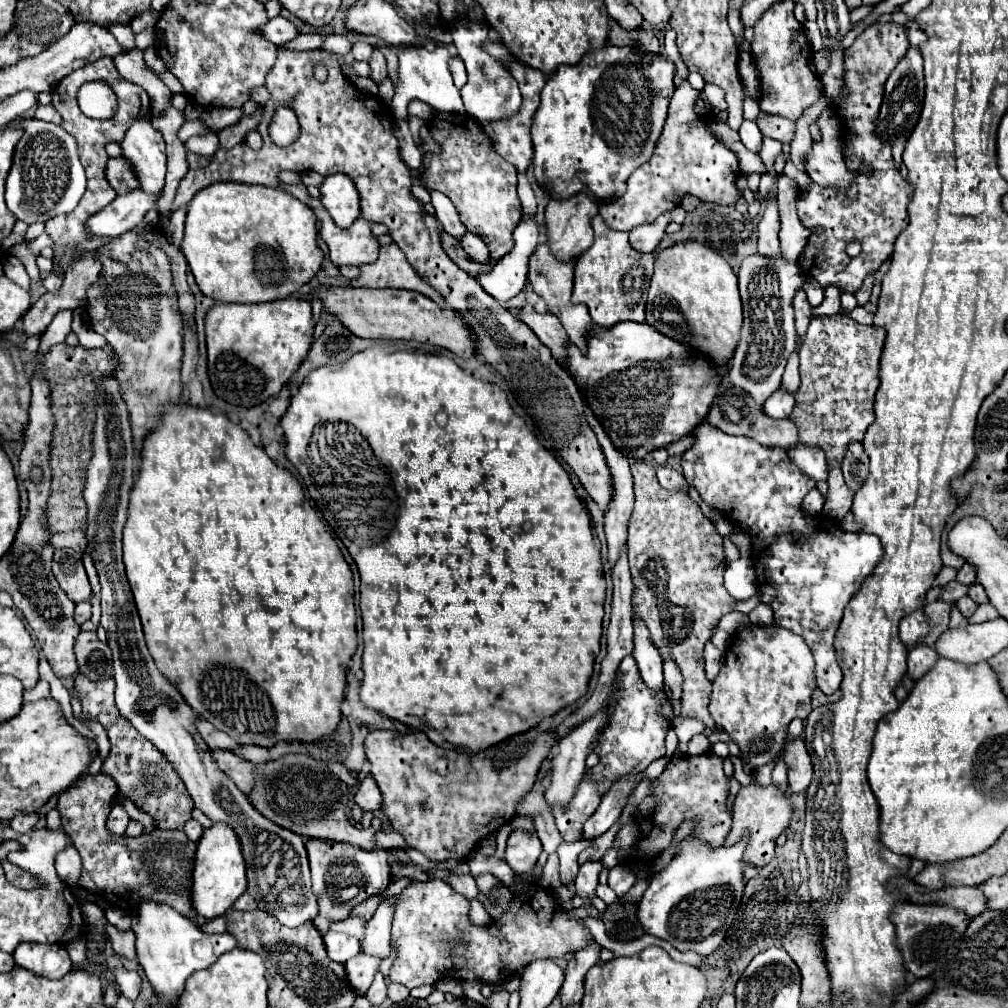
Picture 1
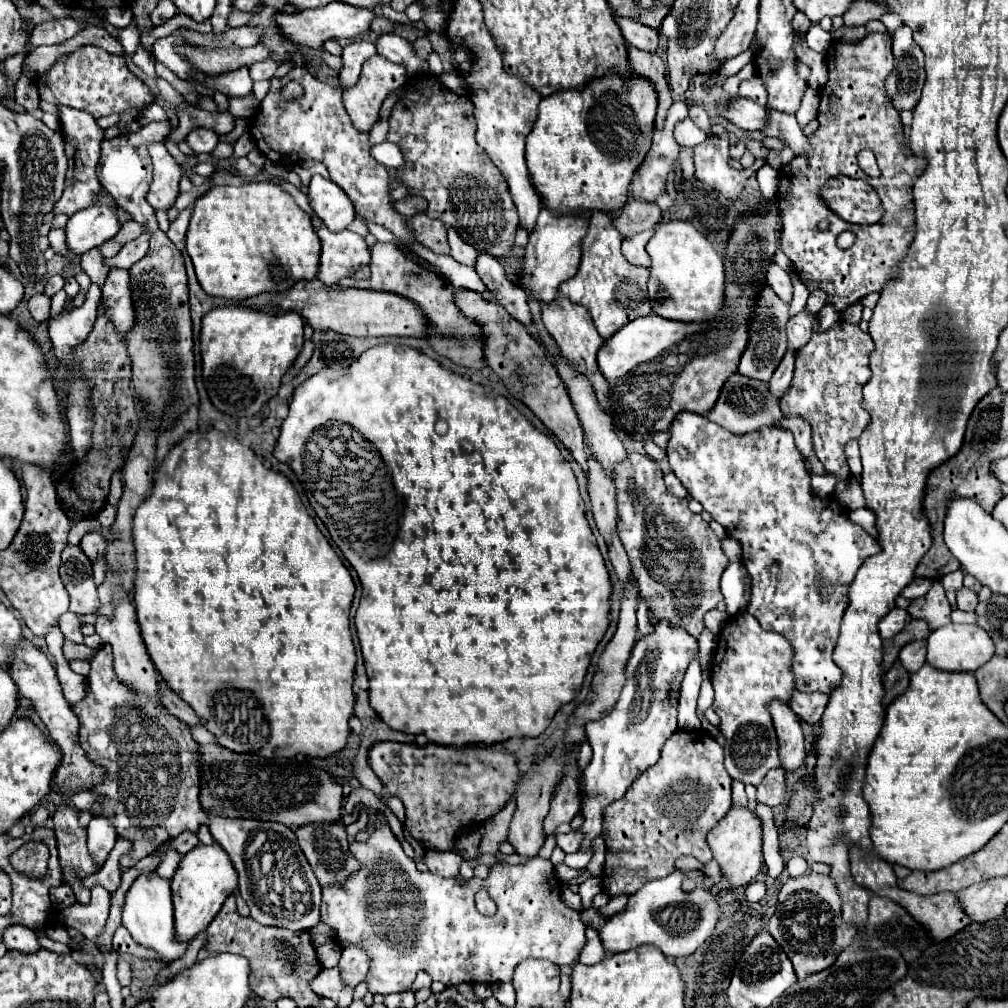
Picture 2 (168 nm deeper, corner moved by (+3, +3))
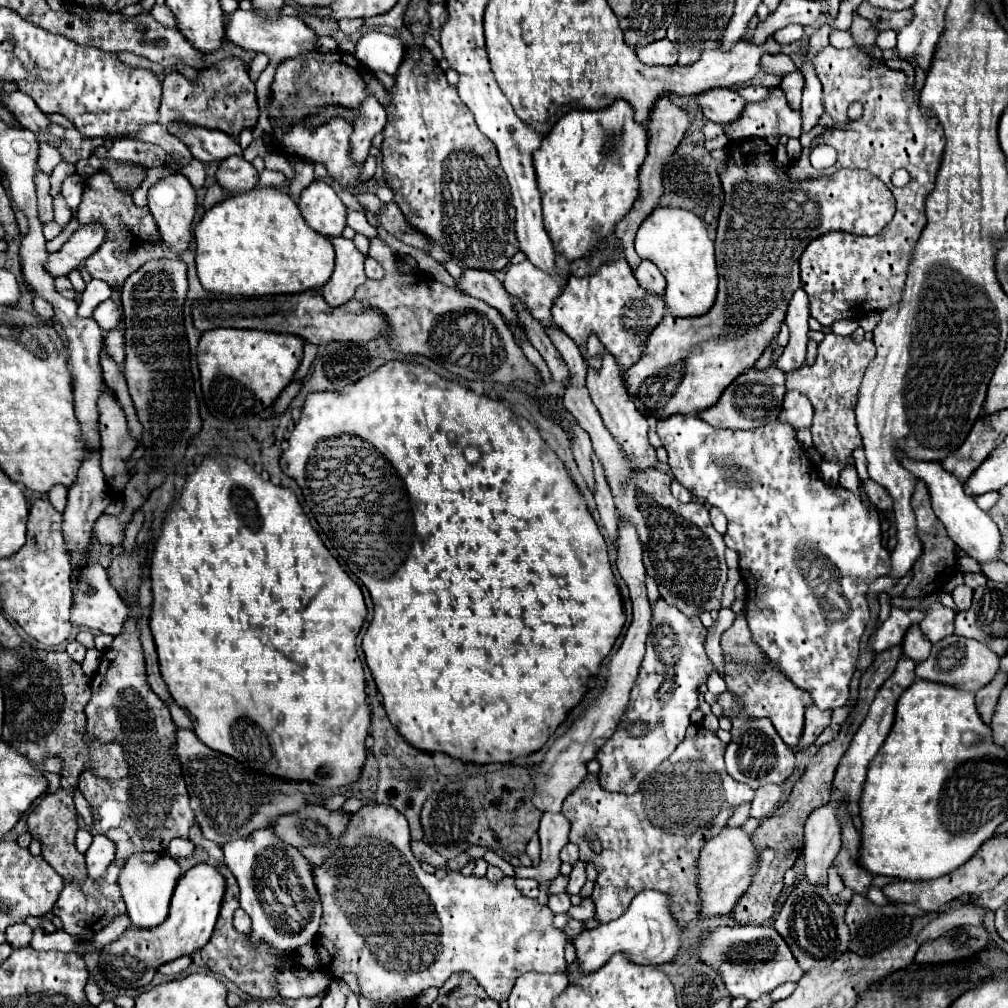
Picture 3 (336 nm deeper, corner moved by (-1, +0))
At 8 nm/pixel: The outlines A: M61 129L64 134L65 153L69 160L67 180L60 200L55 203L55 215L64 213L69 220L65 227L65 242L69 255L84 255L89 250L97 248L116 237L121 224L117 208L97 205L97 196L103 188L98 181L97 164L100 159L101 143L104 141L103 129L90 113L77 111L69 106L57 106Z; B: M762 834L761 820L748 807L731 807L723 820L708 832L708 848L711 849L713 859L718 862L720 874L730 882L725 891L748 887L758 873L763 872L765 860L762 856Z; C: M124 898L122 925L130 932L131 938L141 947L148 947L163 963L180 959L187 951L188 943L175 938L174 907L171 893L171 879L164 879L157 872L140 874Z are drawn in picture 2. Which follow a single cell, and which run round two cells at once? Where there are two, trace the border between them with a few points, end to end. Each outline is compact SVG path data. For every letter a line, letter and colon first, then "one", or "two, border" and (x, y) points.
A: two, border (96, 205), (79, 209), (69, 217)
B: one
C: one

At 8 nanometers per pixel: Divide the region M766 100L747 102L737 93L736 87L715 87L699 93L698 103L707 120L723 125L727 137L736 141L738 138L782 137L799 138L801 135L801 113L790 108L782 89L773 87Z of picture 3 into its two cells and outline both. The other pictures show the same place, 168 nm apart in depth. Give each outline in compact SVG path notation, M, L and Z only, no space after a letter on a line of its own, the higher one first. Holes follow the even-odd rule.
M715 87L700 92L698 103L707 120L732 126L742 118L747 99L737 93L736 87Z
M773 87L766 100L747 102L742 118L732 126L724 126L727 137L738 138L782 137L799 138L801 113L790 108L782 89Z

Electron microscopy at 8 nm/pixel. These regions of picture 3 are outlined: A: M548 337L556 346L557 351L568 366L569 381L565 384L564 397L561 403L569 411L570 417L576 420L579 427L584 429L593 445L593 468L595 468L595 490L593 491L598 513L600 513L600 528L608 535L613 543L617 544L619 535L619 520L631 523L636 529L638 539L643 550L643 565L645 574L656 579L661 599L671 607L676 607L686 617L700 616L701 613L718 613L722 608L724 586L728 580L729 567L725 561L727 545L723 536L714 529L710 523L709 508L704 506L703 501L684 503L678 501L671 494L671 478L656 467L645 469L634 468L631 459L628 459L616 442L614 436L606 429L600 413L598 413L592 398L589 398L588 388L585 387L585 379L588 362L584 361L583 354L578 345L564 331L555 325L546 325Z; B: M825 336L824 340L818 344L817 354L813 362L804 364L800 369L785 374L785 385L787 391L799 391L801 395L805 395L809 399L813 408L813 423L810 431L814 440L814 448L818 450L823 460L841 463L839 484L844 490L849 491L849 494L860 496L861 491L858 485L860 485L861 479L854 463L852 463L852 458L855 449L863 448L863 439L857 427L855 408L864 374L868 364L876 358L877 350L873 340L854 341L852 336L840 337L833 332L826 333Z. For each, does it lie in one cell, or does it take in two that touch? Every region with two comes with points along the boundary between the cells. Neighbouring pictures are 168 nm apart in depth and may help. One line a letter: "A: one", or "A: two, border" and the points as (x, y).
A: two, border (594, 454), (603, 470), (619, 519)
B: one

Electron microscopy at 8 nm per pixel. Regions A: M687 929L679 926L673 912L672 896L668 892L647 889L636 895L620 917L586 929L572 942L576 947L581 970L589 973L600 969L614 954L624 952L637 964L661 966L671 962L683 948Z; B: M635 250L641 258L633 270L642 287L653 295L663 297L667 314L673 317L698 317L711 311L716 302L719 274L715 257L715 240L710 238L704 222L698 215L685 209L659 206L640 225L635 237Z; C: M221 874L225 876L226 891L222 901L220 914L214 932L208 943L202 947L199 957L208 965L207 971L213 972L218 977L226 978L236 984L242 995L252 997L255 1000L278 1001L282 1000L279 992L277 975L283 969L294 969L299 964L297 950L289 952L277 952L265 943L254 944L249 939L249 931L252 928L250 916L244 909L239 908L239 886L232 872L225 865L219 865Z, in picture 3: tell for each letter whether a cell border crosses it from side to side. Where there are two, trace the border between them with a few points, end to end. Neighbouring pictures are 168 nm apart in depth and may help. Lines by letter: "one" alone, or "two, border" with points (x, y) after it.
A: one
B: two, border (641, 259), (648, 258), (663, 276), (663, 296)
C: two, border (238, 907), (232, 914), (233, 927), (239, 932), (248, 934)

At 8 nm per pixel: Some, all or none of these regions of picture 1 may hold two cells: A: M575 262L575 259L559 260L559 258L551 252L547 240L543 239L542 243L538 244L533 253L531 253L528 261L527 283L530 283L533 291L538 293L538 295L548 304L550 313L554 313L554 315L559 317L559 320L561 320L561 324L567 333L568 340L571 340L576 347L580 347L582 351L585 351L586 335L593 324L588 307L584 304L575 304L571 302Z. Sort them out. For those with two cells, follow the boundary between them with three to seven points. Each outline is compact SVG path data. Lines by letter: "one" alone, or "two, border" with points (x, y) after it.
A: one

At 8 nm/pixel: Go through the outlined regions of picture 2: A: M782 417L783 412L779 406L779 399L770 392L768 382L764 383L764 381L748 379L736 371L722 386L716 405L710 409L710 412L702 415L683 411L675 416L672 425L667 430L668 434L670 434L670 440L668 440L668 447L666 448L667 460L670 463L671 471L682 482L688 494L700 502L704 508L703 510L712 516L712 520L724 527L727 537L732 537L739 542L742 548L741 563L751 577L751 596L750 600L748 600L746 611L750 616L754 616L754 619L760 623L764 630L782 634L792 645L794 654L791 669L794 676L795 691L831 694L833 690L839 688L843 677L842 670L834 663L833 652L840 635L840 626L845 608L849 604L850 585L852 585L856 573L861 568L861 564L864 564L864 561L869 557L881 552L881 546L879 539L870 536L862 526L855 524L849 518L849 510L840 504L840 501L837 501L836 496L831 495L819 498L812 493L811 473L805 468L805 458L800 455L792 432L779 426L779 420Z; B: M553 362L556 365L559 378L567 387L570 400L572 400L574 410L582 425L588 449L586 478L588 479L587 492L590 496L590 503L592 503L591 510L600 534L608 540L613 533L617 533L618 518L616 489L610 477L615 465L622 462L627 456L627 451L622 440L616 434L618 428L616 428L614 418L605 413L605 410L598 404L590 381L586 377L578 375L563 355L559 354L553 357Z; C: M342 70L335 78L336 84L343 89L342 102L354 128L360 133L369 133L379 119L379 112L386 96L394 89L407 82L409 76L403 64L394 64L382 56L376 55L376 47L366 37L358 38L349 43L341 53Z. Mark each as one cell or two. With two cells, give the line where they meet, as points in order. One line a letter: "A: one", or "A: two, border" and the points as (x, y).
A: two, border (704, 415), (736, 434), (748, 433), (762, 426), (778, 425)
B: two, border (588, 454), (600, 464), (609, 478)
C: two, border (375, 55), (371, 55), (361, 65), (358, 78), (353, 85), (343, 90)

